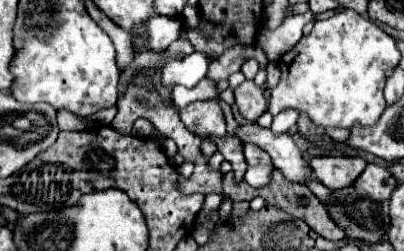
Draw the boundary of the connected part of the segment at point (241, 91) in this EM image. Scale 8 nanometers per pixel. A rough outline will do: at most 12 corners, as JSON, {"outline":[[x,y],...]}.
{"outline":[[244,80],[234,90],[236,106],[254,122],[266,112],[262,88]]}

